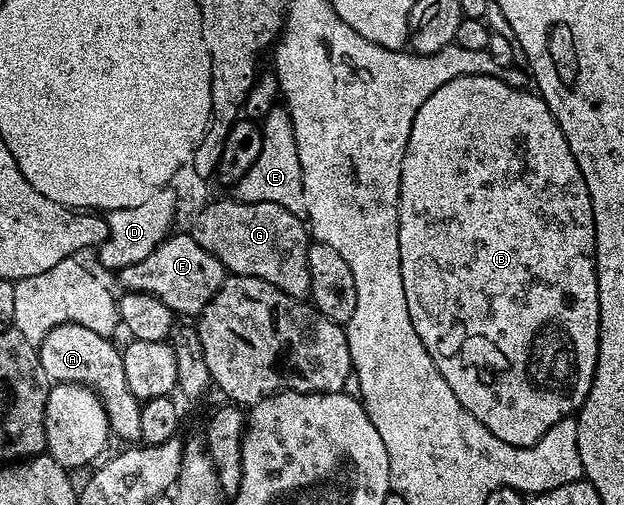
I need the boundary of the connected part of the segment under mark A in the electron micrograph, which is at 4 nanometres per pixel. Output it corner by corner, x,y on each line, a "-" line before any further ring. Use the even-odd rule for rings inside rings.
64,324
55,326
35,348
35,364
41,367
43,375
53,384
84,384
93,389
101,400
103,410
109,419
109,431
121,442
141,440
139,420
142,401
131,394
127,386
127,374
123,374
122,349
113,345
114,341
107,336
87,330
87,326

